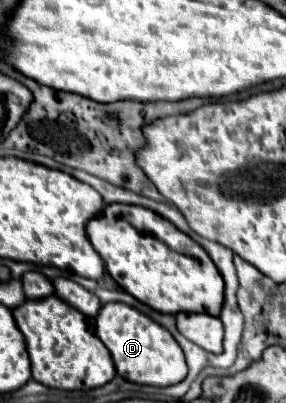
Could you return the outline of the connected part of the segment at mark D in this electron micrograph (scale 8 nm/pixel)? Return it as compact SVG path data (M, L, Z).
M104 304L96 316L96 334L108 348L116 372L130 382L146 386L174 386L186 378L188 368L184 352L174 336L164 326L128 304Z

